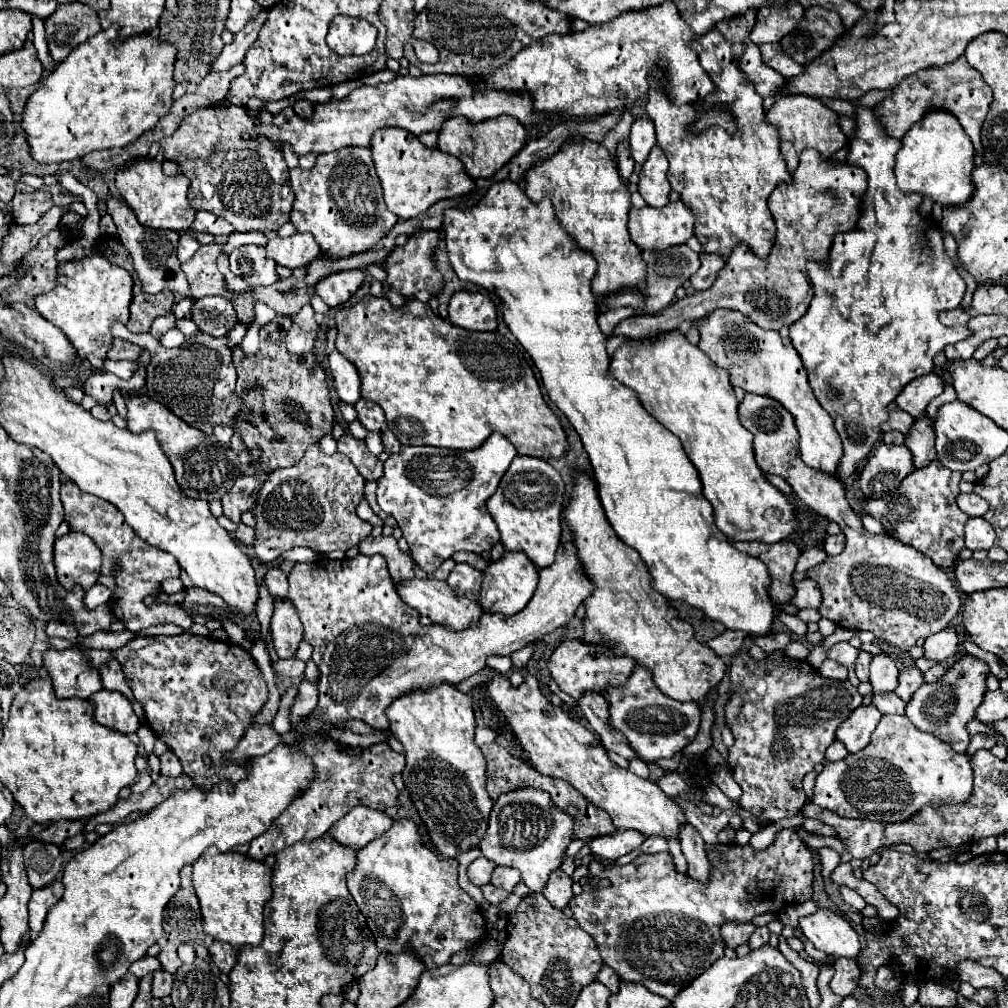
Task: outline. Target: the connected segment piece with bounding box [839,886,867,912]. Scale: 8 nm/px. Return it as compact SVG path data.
M841 886L839 892L841 892L843 900L845 900L849 906L853 906L855 912L863 912L863 908L867 906L867 902L865 902L865 900L855 892L855 890L851 890L851 888L847 888L847 886Z

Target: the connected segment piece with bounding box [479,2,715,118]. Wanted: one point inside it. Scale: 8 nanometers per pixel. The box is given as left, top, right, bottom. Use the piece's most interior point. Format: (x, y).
(589, 73)

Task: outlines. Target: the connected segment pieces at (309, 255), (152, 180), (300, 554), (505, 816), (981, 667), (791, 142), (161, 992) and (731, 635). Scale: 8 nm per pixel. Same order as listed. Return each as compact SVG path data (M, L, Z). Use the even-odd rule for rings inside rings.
M297 232L289 238L273 238L267 242L265 250L269 258L287 268L307 266L307 262L315 260L321 254L319 244L307 232Z
M137 156L131 162L123 164L121 170L117 170L115 186L121 192L127 206L135 212L137 220L151 228L169 228L169 230L189 230L191 222L195 218L195 210L189 206L187 200L187 188L189 182L183 174L167 176L163 174L163 158L149 158L149 156Z
M305 546L293 548L291 552L287 552L283 556L285 556L285 560L293 560L293 562L315 562L315 552Z
M517 788L507 794L501 794L493 802L489 816L489 828L479 844L485 858L497 866L517 868L523 882L533 890L541 892L551 870L561 866L561 856L567 850L573 836L571 816L559 812L545 790L539 788Z
M963 656L959 662L953 664L953 668L935 684L923 684L907 702L905 716L913 722L913 726L921 732L929 732L939 736L943 742L951 744L955 752L965 752L969 746L969 732L967 724L973 720L973 710L979 708L983 702L983 694L987 690L985 676L989 674L989 666L975 658L975 656Z
M779 96L773 108L767 112L767 120L777 126L781 154L785 158L787 170L792 174L799 164L799 154L807 148L819 150L825 158L831 158L837 150L841 150L847 144L847 136L841 132L839 116L827 108L821 100L811 96Z
M165 970L153 972L153 990L151 990L151 996L153 996L153 998L169 996L171 984L173 984L173 976L171 976L171 974L167 974Z
M725 630L721 636L717 636L709 642L709 648L713 648L713 652L717 656L735 656L743 646L745 636L747 634L741 630Z

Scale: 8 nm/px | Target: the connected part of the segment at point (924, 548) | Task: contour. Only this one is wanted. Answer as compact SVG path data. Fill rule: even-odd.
M933 460L925 468L913 470L891 496L863 498L861 506L865 514L881 520L883 526L887 526L885 532L889 532L891 538L917 548L919 552L929 556L939 568L951 568L957 556L965 550L963 528L969 520L969 516L957 506L959 482L961 482L959 472L951 472L939 460Z

